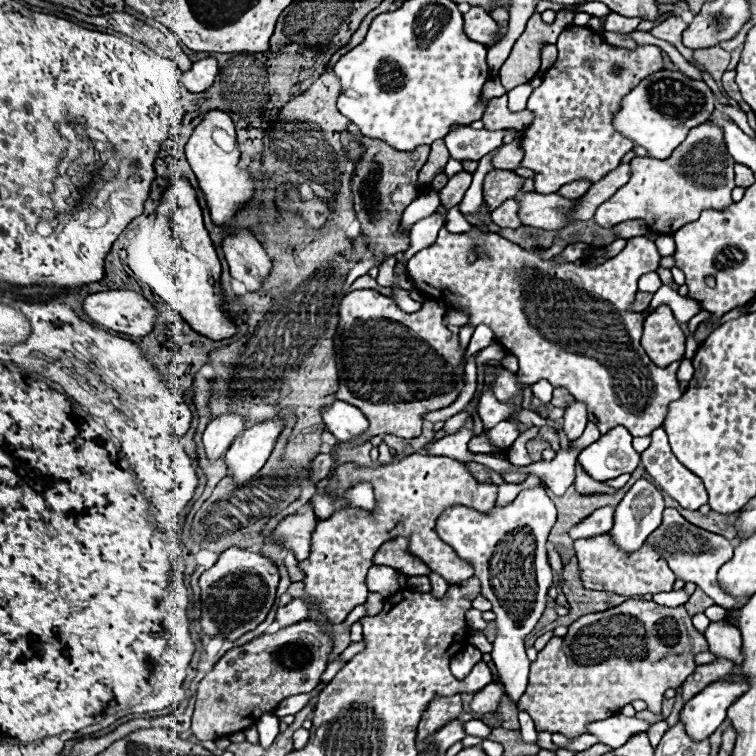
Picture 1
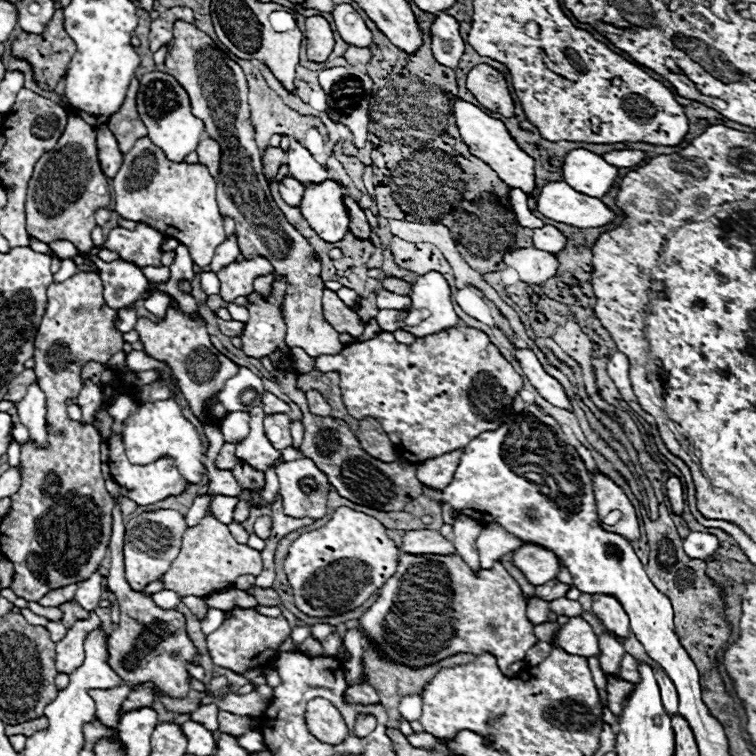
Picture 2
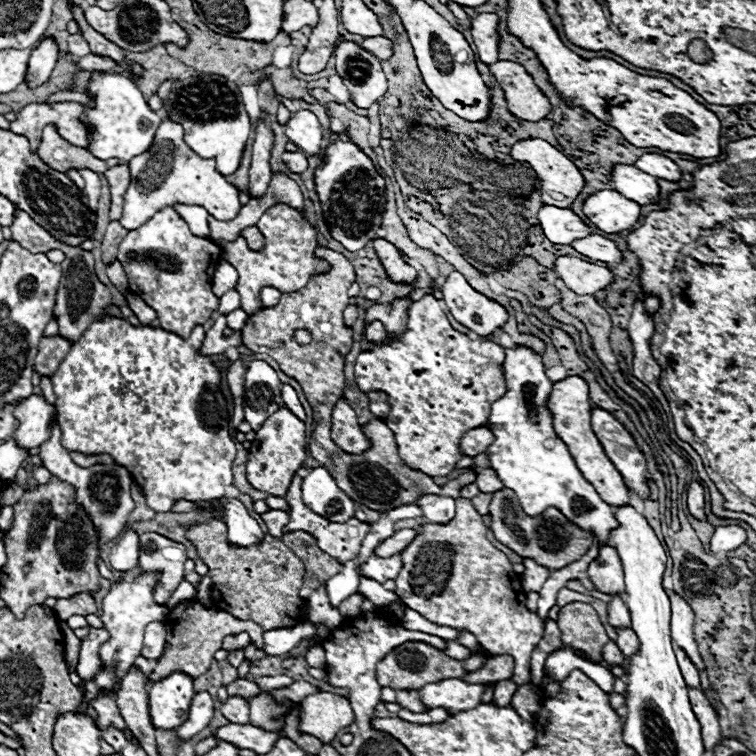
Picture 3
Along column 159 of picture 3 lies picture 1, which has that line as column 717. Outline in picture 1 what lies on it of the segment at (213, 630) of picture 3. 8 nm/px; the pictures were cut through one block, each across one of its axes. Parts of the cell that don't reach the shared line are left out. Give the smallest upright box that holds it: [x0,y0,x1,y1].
[678,658,734,702]

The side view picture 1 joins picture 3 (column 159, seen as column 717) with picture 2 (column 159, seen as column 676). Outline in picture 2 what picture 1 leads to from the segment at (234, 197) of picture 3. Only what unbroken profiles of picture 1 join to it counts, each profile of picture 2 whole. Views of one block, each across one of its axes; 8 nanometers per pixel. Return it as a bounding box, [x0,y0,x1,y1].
[114,136,226,268]

